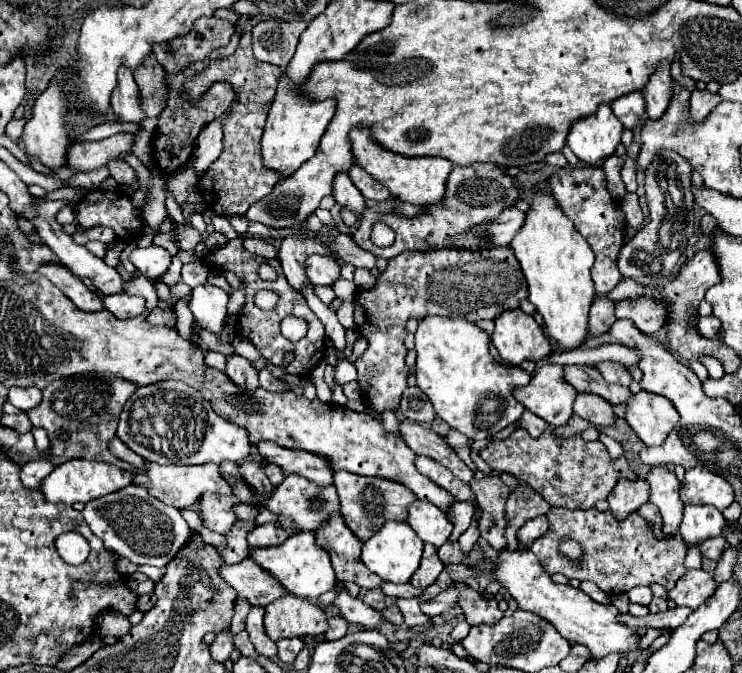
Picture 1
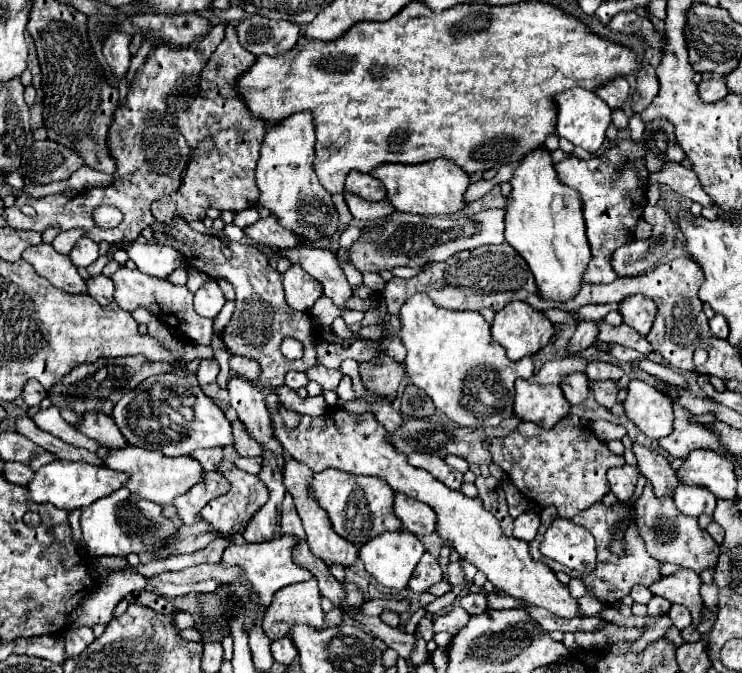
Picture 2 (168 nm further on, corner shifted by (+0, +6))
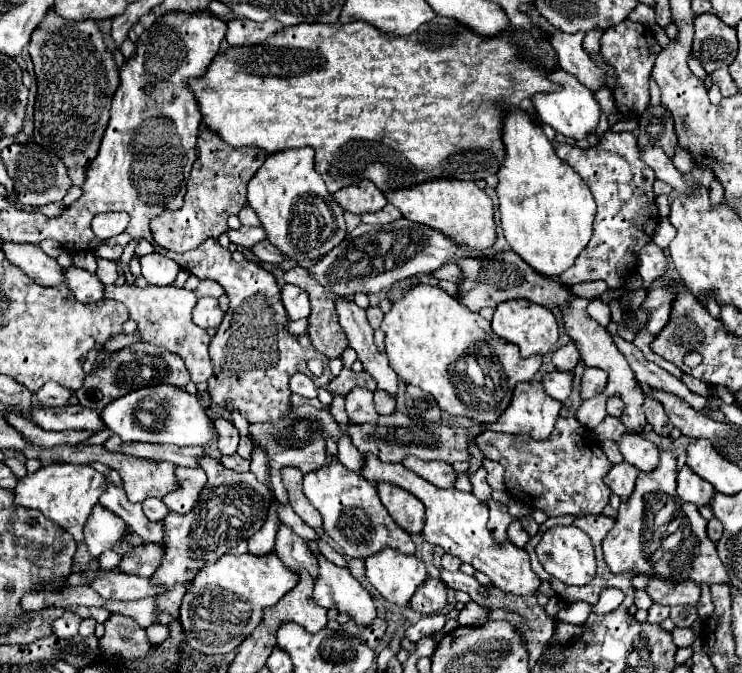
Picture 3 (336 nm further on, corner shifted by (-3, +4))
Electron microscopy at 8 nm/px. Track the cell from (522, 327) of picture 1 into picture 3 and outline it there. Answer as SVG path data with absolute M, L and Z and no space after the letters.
M507 300L507 302L501 302L501 306L495 308L491 324L493 324L493 332L499 338L517 344L521 348L523 356L547 354L551 350L551 346L557 342L557 336L559 336L557 320L551 314L551 310L545 308L545 306L533 304L531 300Z

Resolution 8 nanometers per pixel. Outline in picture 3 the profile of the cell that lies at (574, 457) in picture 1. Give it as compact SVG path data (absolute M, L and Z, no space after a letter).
M559 418L553 432L547 440L537 442L525 434L497 434L497 432L481 432L475 438L477 446L485 454L485 458L499 462L505 468L505 488L511 496L527 504L529 508L537 508L545 512L547 516L589 516L589 514L601 514L601 510L609 504L611 490L605 486L603 476L611 470L611 462L601 450L599 440L595 434L581 426L577 418Z

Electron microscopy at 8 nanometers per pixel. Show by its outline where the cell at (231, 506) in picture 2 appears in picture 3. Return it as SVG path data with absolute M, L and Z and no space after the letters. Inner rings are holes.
M203 456L197 460L199 466L207 474L207 484L199 494L199 504L187 514L169 512L165 518L165 540L167 552L165 560L159 564L155 574L151 576L153 586L163 586L165 592L153 596L157 606L155 624L169 626L179 616L179 606L185 596L185 582L193 579L197 570L205 562L215 562L219 556L227 554L241 540L251 538L267 518L267 510L273 502L273 494L265 484L261 484L253 472L235 472L221 466L219 460L211 456ZM201 562L201 564L197 563Z

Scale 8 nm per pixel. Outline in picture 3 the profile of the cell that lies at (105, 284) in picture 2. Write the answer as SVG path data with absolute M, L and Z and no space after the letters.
M69 266L63 268L63 278L65 278L65 286L73 292L73 296L79 302L91 304L103 300L103 284L95 274L81 270L77 266Z

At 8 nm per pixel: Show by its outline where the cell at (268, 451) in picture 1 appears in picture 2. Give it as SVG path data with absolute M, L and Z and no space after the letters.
M240 420L232 422L232 432L234 432L234 448L238 450L240 456L262 456L264 448L258 444L248 432L246 426Z

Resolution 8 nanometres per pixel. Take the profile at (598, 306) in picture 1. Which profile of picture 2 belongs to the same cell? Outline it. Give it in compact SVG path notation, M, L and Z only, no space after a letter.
M584 320L578 324L572 340L570 340L570 346L568 350L570 352L580 352L580 350L586 350L588 346L592 346L596 342L596 336L598 336L600 328L598 328L598 322L592 322L592 320Z

